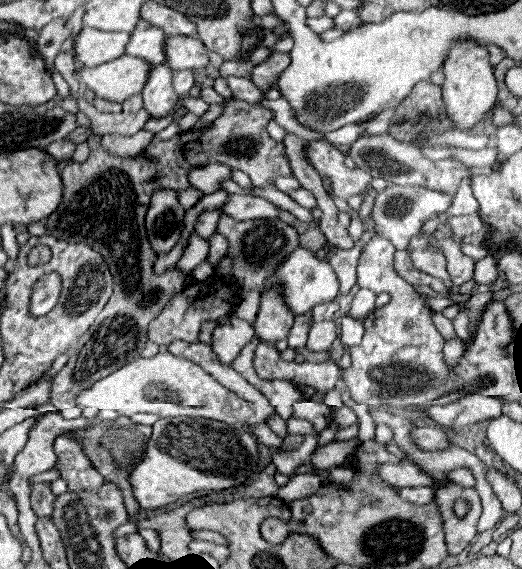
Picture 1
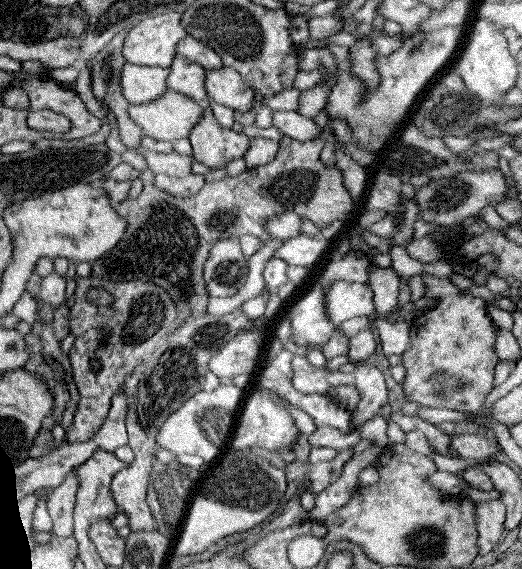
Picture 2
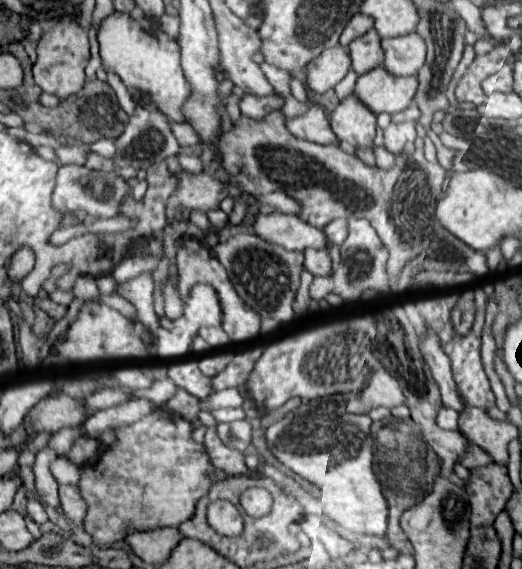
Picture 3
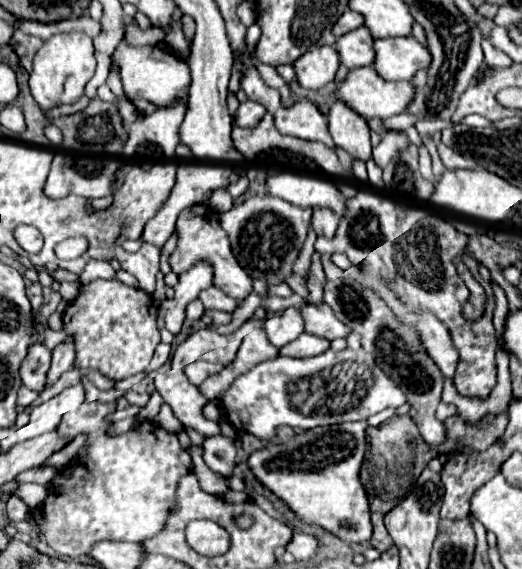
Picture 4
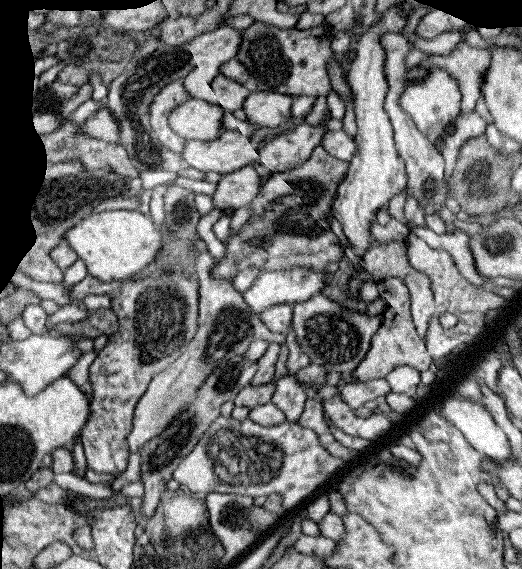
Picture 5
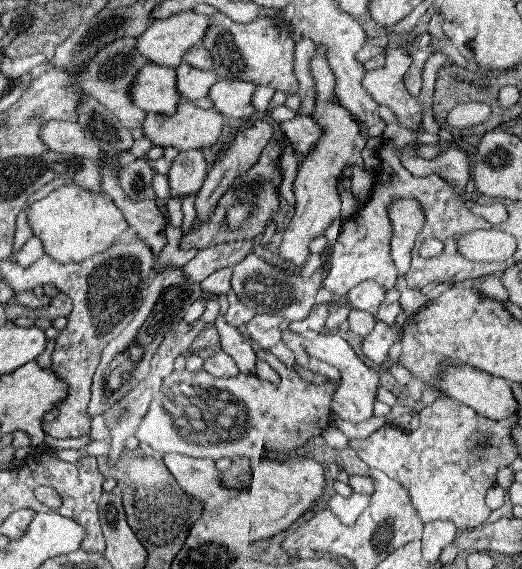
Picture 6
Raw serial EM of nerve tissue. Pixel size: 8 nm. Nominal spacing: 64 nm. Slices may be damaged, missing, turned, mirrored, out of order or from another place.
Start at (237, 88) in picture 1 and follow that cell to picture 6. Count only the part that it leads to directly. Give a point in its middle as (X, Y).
(301, 132)

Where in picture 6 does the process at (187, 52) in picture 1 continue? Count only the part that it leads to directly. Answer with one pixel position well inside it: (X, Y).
(235, 99)

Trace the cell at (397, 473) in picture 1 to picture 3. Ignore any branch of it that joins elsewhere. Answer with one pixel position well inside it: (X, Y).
(65, 473)

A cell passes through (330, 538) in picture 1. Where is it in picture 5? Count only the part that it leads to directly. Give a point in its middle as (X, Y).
(443, 528)

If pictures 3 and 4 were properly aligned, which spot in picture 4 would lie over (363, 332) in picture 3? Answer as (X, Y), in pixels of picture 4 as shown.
(360, 367)

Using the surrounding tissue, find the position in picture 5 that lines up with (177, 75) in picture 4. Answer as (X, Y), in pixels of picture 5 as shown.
(404, 98)

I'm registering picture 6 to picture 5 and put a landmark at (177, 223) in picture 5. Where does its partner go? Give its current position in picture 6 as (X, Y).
(133, 204)

